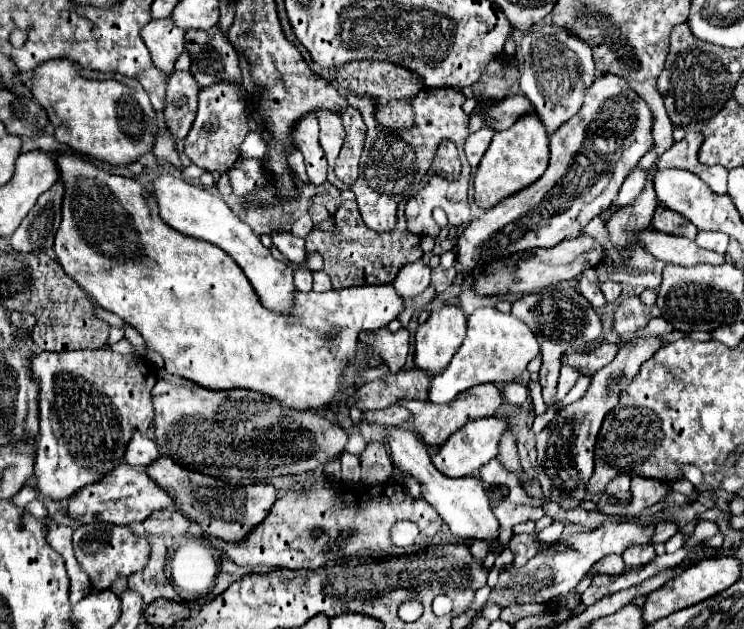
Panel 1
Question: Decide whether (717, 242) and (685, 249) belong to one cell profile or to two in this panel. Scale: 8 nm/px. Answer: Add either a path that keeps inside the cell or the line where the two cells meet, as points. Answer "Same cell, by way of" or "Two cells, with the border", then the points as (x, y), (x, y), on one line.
Two cells, with the border (695, 242), (697, 246), (700, 246), (705, 250), (710, 250), (719, 254), (726, 255)

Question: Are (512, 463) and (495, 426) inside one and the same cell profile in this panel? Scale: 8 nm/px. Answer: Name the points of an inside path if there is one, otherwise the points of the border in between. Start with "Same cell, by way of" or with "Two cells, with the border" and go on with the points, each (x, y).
Two cells, with the border (497, 457), (500, 440), (502, 438), (502, 435), (505, 433), (506, 429), (509, 427)

